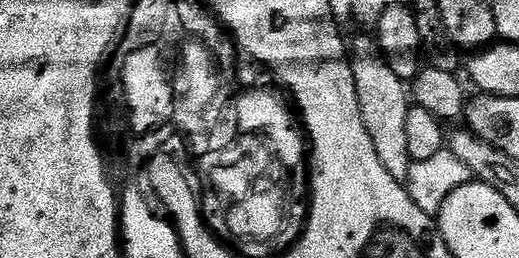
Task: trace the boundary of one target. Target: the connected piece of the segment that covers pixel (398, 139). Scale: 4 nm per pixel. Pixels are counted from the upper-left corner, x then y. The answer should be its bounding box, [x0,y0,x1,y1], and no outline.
[350,33,412,184]

